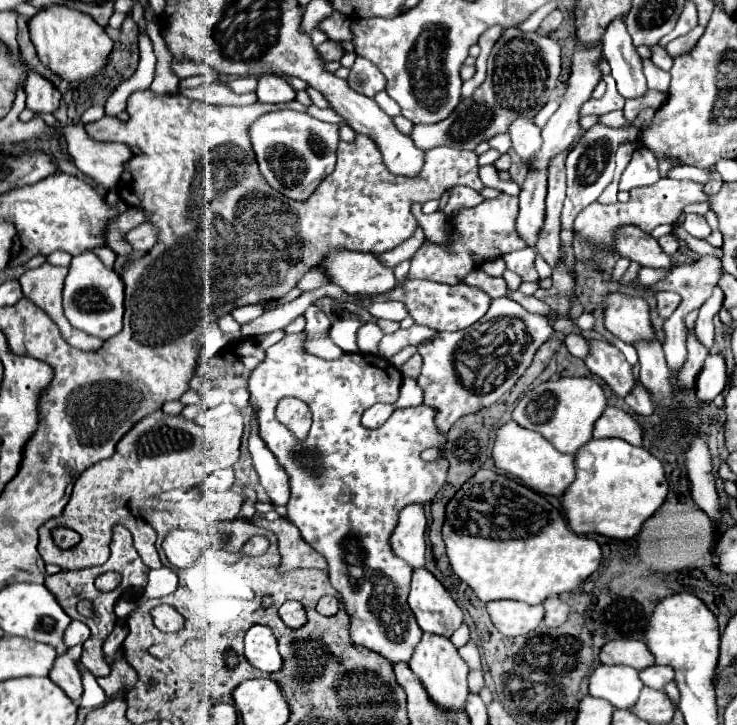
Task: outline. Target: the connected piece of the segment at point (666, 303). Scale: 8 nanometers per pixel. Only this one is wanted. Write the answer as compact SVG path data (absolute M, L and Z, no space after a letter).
M659 292L657 294L657 312L661 318L669 318L673 314L673 310L677 308L677 304L681 302L681 298L675 292Z

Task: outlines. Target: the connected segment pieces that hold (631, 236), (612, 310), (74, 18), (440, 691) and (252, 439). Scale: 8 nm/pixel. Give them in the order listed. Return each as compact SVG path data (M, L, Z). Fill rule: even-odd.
M635 226L617 230L617 252L639 266L649 268L671 268L671 256L663 252L659 242Z
M611 294L607 298L605 328L625 344L657 340L649 318L649 304L643 298Z
M69 8L41 10L31 18L29 32L39 60L67 82L85 82L95 76L107 64L107 58L113 50L113 40L105 34L105 28L97 26L91 16L73 12Z
M423 632L419 644L413 650L413 656L409 660L409 666L421 678L423 686L429 692L429 698L437 706L441 706L441 708L465 708L465 698L467 698L467 692L469 692L467 690L469 666L459 656L457 648L453 646L453 642L449 638Z
M251 428L249 436L249 452L253 456L253 466L259 474L261 486L267 490L271 502L275 506L285 506L289 502L289 476L277 464L275 456L265 448L265 442L257 436L257 428Z

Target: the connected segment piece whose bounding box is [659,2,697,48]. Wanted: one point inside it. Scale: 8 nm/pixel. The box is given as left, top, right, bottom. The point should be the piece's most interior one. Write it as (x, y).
(688, 20)

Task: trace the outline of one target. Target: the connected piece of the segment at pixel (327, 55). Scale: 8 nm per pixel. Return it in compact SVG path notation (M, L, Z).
M335 40L323 42L323 44L319 46L319 52L321 52L321 58L323 58L325 62L329 62L329 60L341 60L341 56L345 54L341 42L335 42Z

